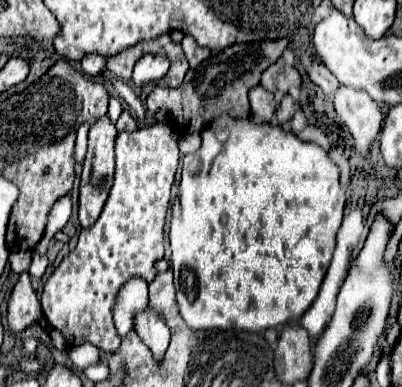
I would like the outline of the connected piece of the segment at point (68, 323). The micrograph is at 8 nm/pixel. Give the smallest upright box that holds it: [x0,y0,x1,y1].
[40,124,180,352]

